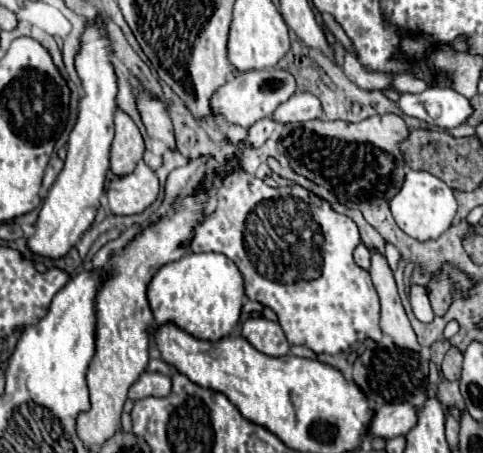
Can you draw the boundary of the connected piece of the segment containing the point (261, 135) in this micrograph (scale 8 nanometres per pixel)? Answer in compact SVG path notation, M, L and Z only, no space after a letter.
M264 117L262 121L256 121L252 127L250 127L250 133L248 133L248 143L252 147L260 147L274 131L276 127L276 121L272 117Z

